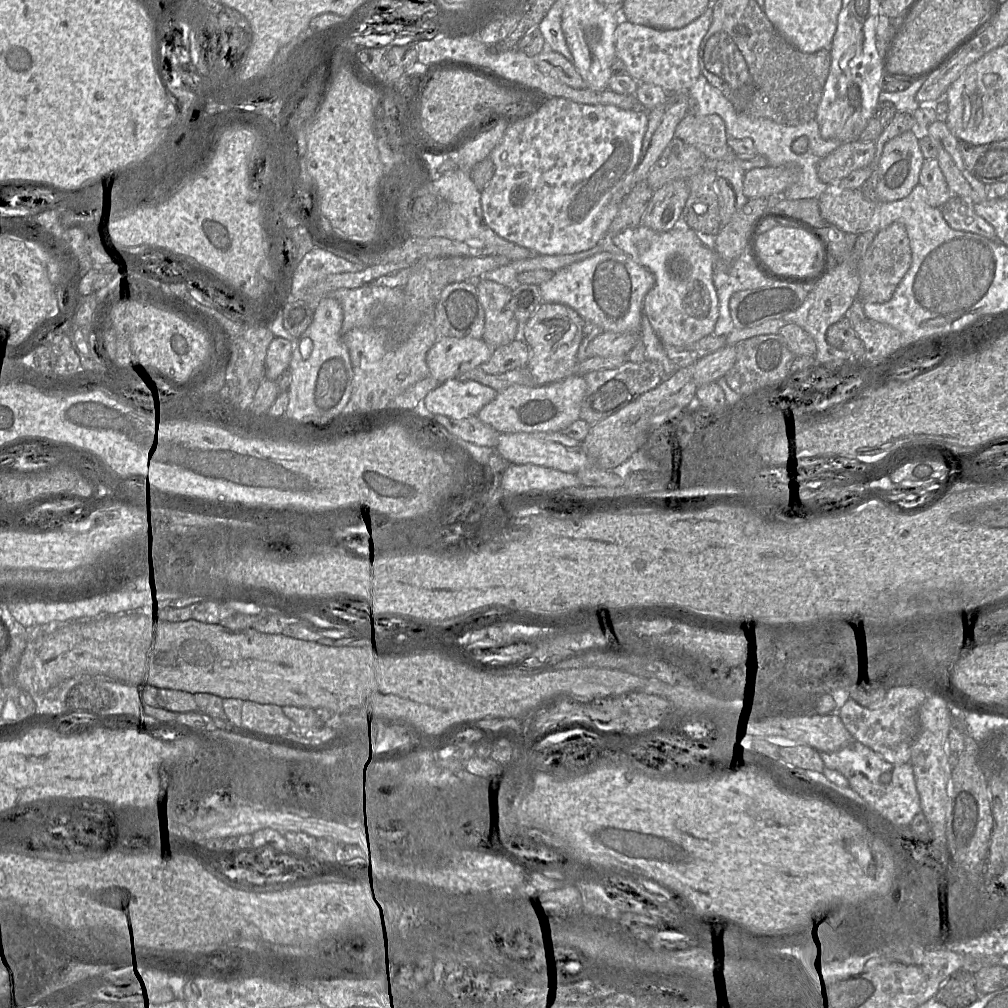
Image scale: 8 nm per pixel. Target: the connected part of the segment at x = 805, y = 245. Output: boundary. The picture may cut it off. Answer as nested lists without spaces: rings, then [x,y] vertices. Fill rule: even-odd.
[[[775,227],[761,234],[756,241],[757,251],[763,261],[775,272],[800,278],[817,278],[821,275],[826,257],[822,239],[795,228]]]

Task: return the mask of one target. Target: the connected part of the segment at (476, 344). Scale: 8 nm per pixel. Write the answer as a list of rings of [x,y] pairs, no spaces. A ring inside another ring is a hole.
[[[439,338],[426,354],[429,374],[439,383],[455,379],[488,361],[493,350],[482,338]]]

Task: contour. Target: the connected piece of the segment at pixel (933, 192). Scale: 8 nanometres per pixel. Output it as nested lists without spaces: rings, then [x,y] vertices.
[[[937,158],[924,160],[920,171],[919,184],[927,190],[928,203],[933,207],[940,208],[953,196]]]

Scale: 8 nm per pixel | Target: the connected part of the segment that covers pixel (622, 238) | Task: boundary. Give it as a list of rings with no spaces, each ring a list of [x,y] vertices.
[[[682,216],[676,222],[674,228],[669,231],[666,231],[666,232],[658,232],[658,231],[652,230],[652,229],[640,224],[635,228],[626,229],[617,234],[609,234],[607,231],[607,237],[610,237],[612,243],[615,246],[617,246],[619,249],[621,249],[626,255],[630,256],[635,262],[646,267],[653,273],[654,277],[655,277],[655,284],[649,290],[649,292],[646,294],[646,296],[644,298],[643,313],[648,318],[654,332],[656,333],[658,338],[661,340],[663,345],[672,345],[675,347],[685,347],[685,346],[695,343],[695,342],[699,341],[700,339],[702,339],[706,336],[709,336],[713,333],[716,322],[719,317],[718,290],[716,289],[714,282],[713,282],[714,251],[713,251],[712,247],[706,246],[700,240],[697,232],[695,232],[694,230],[689,228],[689,226],[684,222]]]

